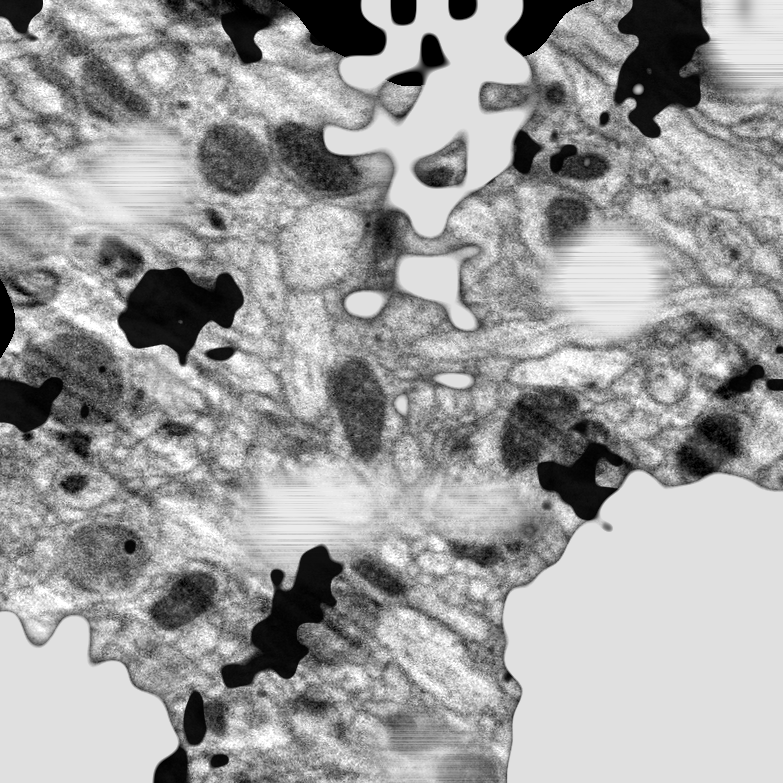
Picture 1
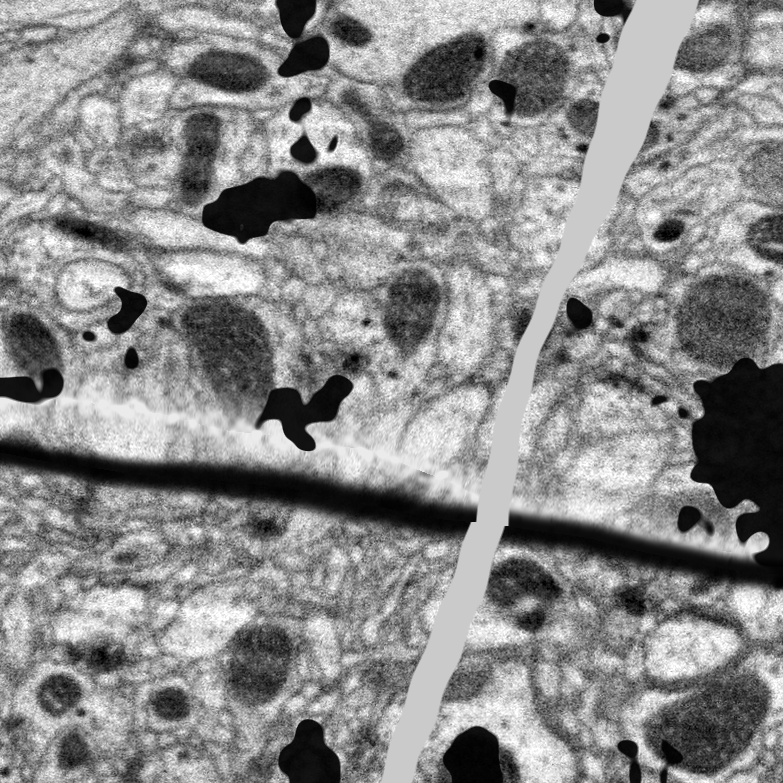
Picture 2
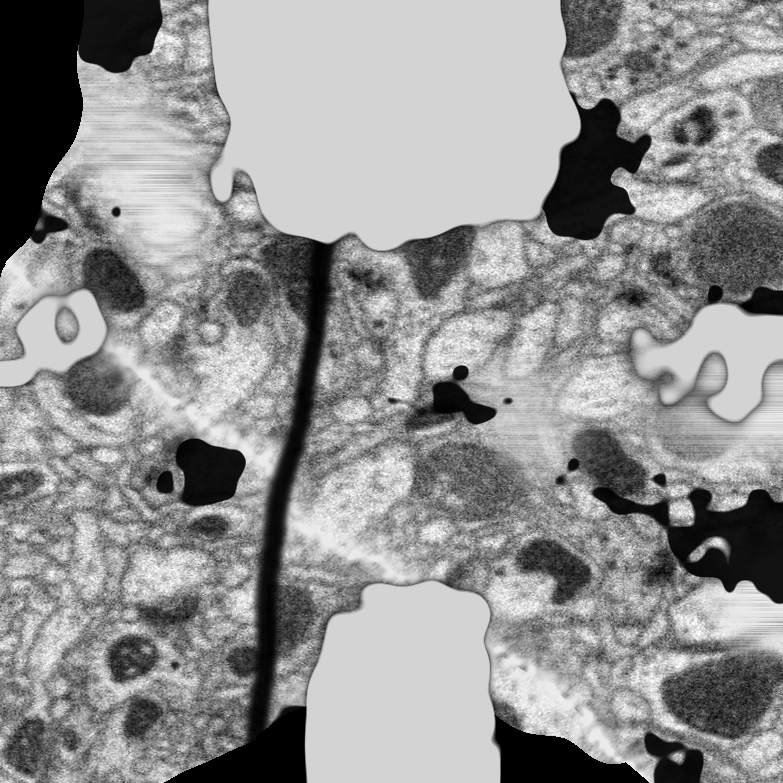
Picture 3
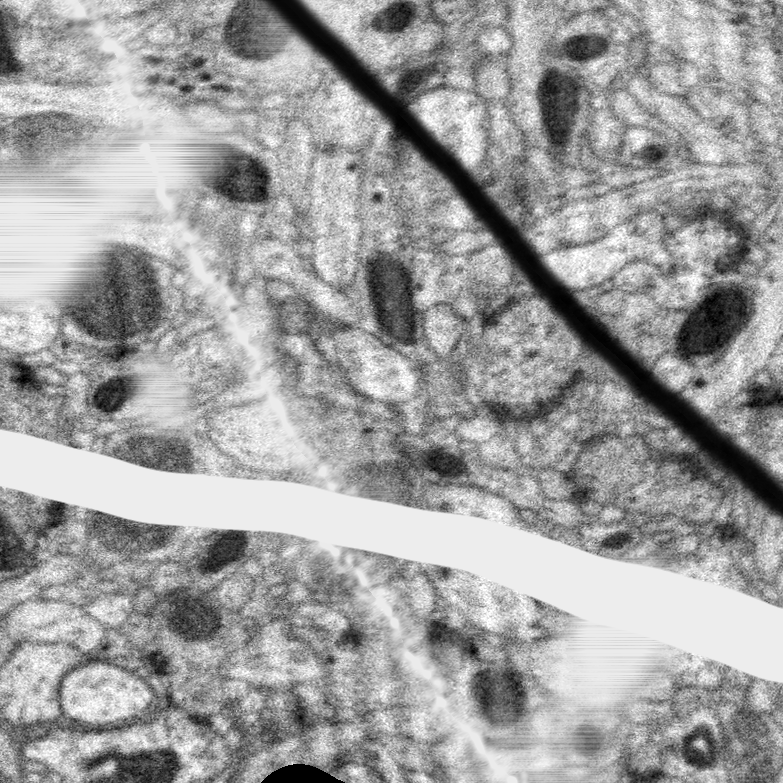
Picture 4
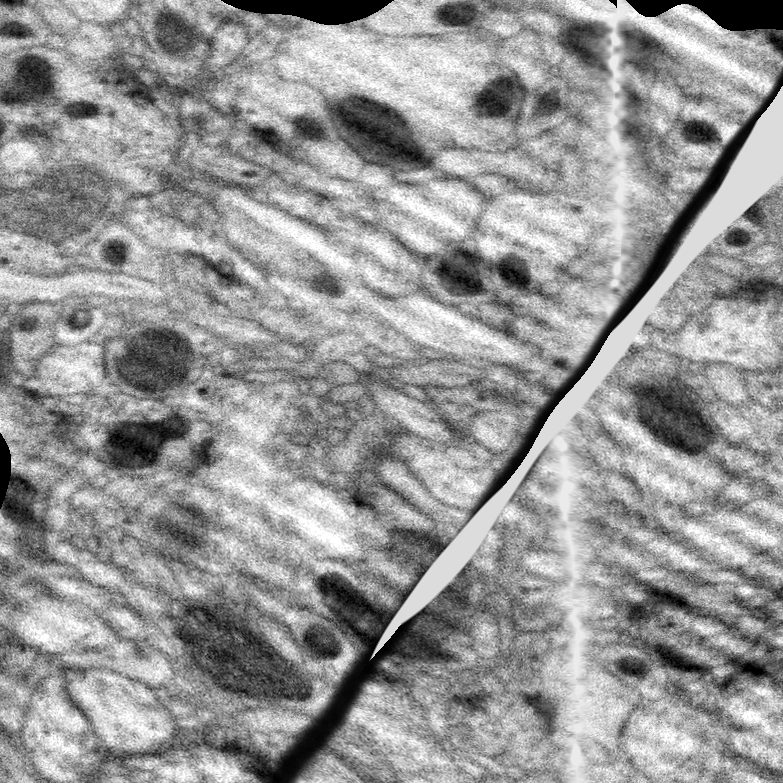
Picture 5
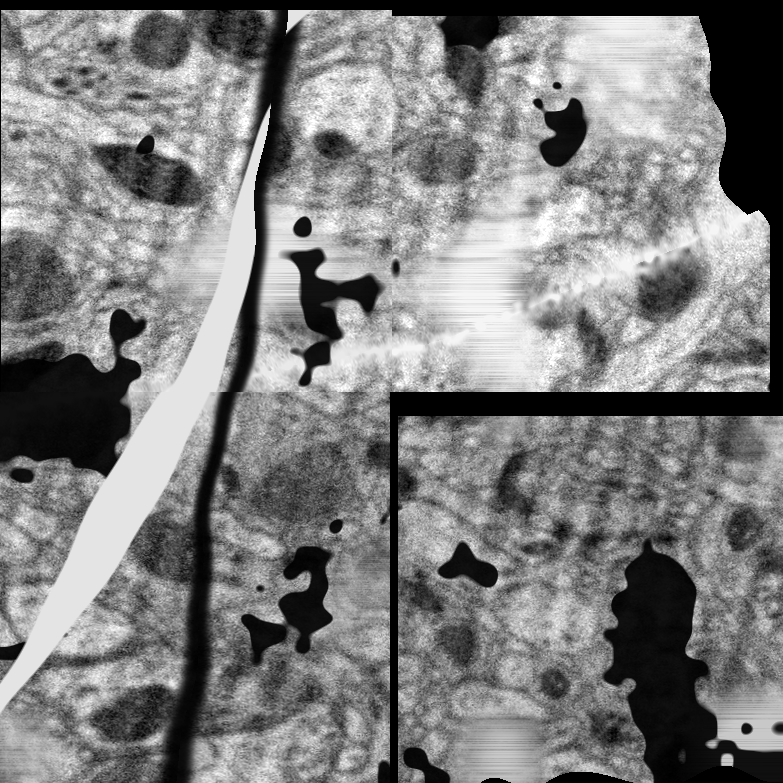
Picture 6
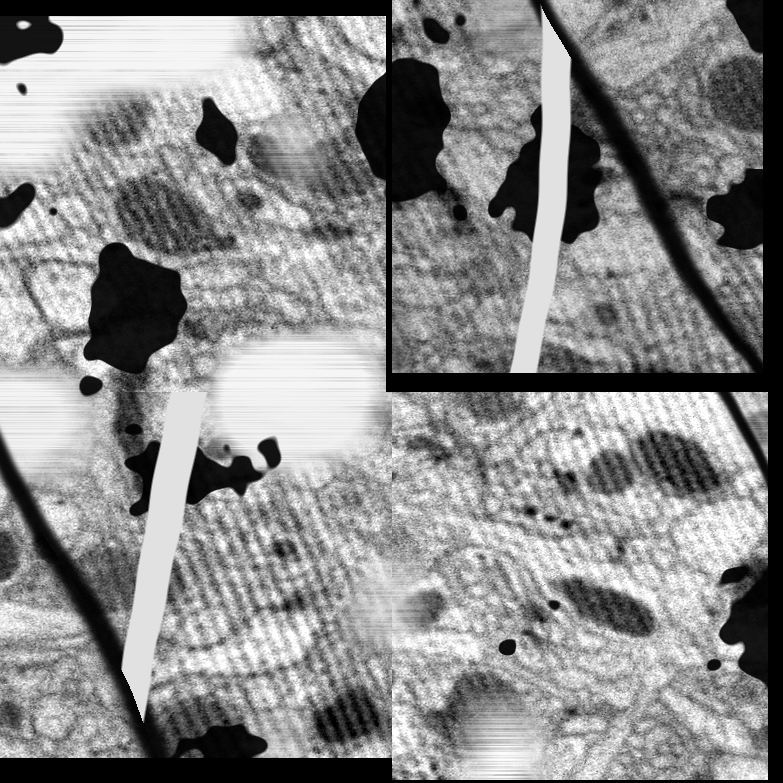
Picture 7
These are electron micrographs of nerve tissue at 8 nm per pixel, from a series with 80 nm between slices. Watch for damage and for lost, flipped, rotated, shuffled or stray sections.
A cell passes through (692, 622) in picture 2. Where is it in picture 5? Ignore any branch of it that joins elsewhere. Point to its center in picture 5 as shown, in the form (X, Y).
(123, 712)

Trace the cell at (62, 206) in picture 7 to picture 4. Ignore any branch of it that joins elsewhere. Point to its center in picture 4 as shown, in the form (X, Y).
(111, 611)

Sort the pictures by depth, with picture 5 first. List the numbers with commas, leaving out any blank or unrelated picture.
5, 7, 6, 4, 1, 3, 2

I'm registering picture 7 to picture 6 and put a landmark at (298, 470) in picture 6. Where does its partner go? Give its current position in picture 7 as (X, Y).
(334, 141)

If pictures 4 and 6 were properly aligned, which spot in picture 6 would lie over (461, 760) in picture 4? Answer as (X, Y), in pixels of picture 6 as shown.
(415, 698)

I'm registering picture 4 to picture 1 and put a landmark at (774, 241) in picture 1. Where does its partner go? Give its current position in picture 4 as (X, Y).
(771, 108)

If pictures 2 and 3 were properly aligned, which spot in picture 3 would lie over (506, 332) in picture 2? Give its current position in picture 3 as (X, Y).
(540, 262)

